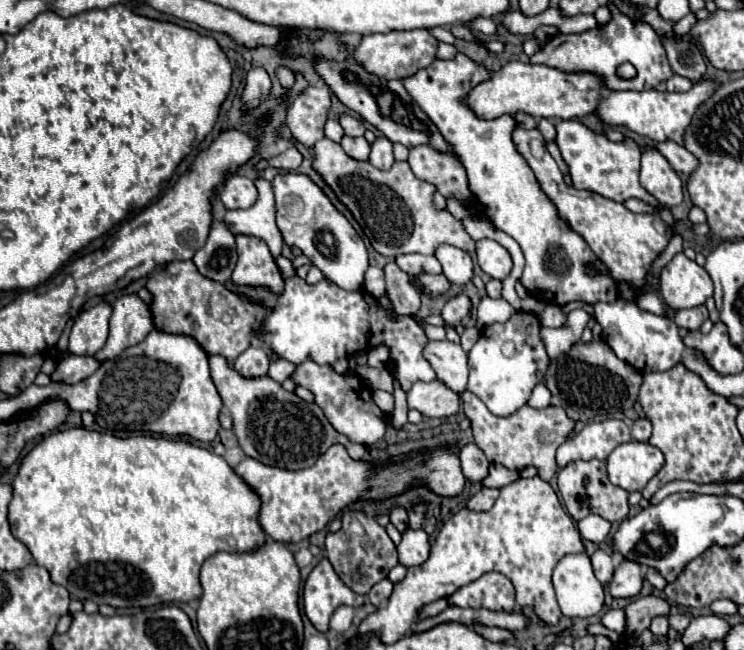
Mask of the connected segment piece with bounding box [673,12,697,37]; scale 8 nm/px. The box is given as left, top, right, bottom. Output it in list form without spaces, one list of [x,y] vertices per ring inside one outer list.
[[[690,12],[687,16],[675,22],[673,32],[679,37],[686,36],[695,21],[697,21],[697,18],[693,12]]]

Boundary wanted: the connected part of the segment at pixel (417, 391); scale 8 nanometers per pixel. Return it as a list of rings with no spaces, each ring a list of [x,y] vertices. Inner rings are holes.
[[[437,379],[431,383],[417,381],[407,391],[409,409],[417,409],[427,417],[451,417],[459,413],[459,395],[439,383]]]

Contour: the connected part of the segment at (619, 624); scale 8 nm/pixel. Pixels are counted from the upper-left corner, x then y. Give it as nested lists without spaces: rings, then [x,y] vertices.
[[[611,609],[603,615],[601,623],[611,629],[611,631],[617,631],[617,633],[625,633],[627,629],[627,621],[625,621],[625,611],[623,609]]]

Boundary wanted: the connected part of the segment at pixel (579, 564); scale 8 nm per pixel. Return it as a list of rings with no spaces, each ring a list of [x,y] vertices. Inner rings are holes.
[[[575,553],[575,555],[565,555],[555,571],[553,571],[553,585],[555,585],[555,593],[557,593],[557,601],[559,601],[559,607],[563,611],[565,617],[569,619],[575,619],[575,617],[593,617],[601,611],[603,607],[603,585],[597,581],[595,573],[593,573],[593,567],[591,567],[591,561],[585,553]]]

